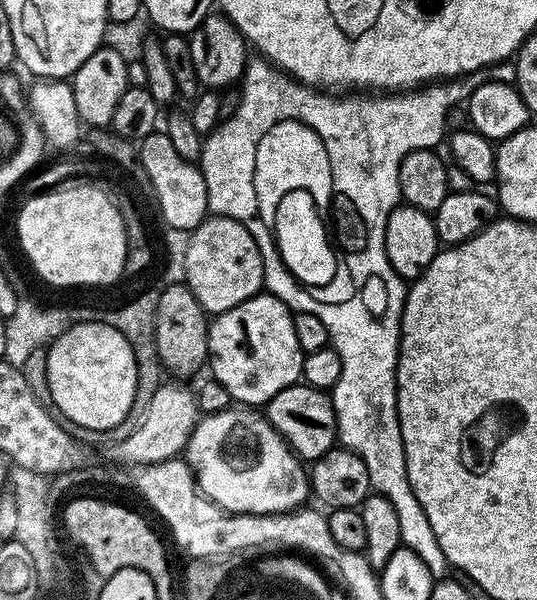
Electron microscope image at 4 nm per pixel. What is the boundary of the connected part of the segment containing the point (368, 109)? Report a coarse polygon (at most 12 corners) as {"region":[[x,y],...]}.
{"region":[[248,60],[212,214],[327,325],[337,438],[447,564],[397,416],[399,165],[485,71],[336,94]]}

